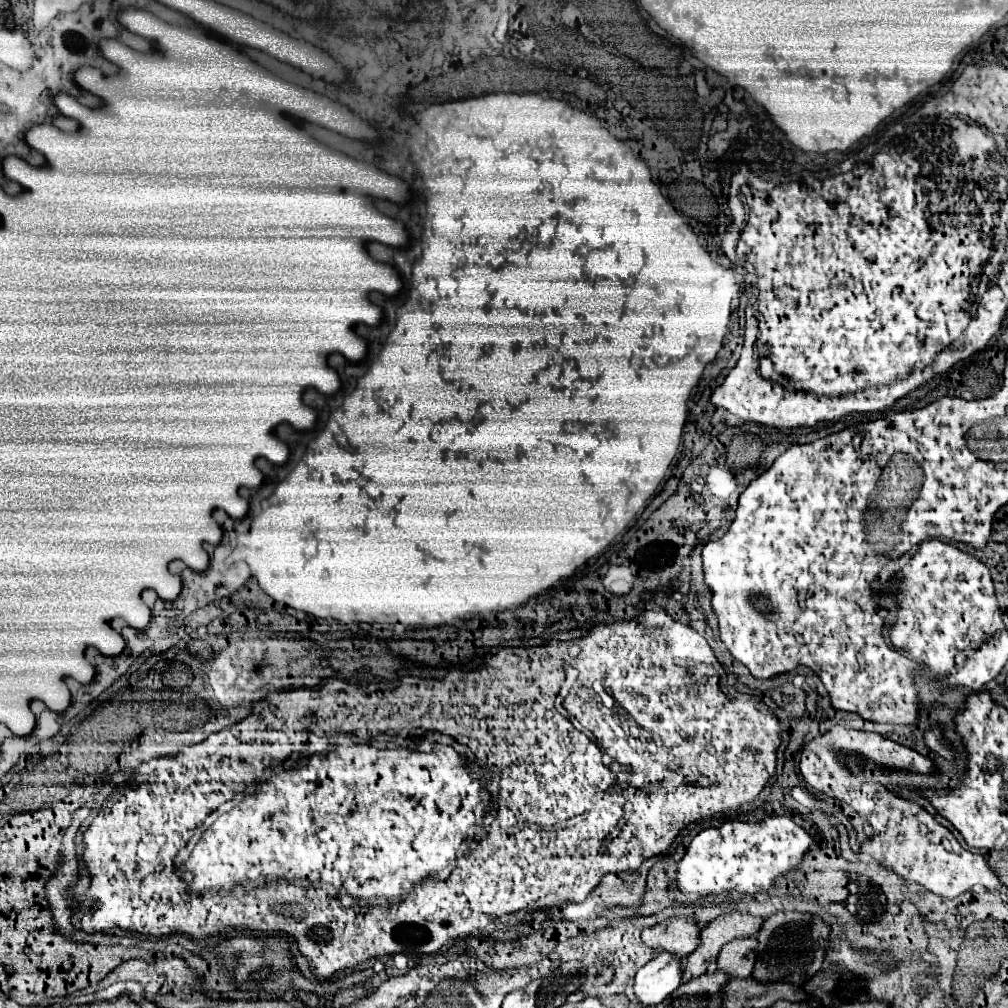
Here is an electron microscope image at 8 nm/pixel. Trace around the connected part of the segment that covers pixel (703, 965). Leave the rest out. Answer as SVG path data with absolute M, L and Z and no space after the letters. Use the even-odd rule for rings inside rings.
M748 911L722 913L702 929L702 943L688 955L686 977L698 977L714 965L720 949L738 937L752 937L760 931L764 917L754 917Z

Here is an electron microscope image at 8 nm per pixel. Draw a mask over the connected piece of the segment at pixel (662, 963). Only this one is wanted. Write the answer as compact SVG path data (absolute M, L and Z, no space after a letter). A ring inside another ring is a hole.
M660 951L636 973L634 993L642 1007L662 1003L684 979L684 959L670 951Z

